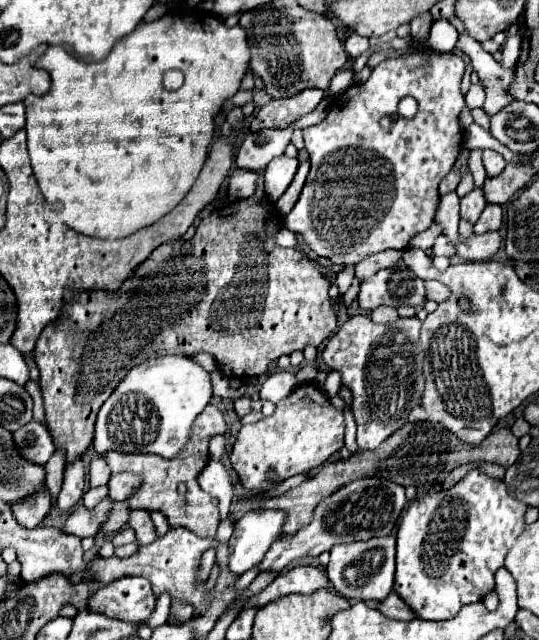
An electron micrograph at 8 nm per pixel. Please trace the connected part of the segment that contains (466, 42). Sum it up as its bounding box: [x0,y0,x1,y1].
[457,37,515,115]

